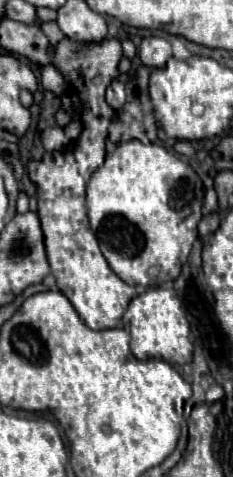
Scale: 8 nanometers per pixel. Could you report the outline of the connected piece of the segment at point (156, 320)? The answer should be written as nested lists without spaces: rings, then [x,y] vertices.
[[[172,288],[148,290],[138,294],[127,307],[122,321],[124,328],[132,336],[130,348],[138,360],[160,358],[168,364],[186,364],[192,362],[192,342],[190,342],[190,324],[182,310],[182,302],[178,300]]]

